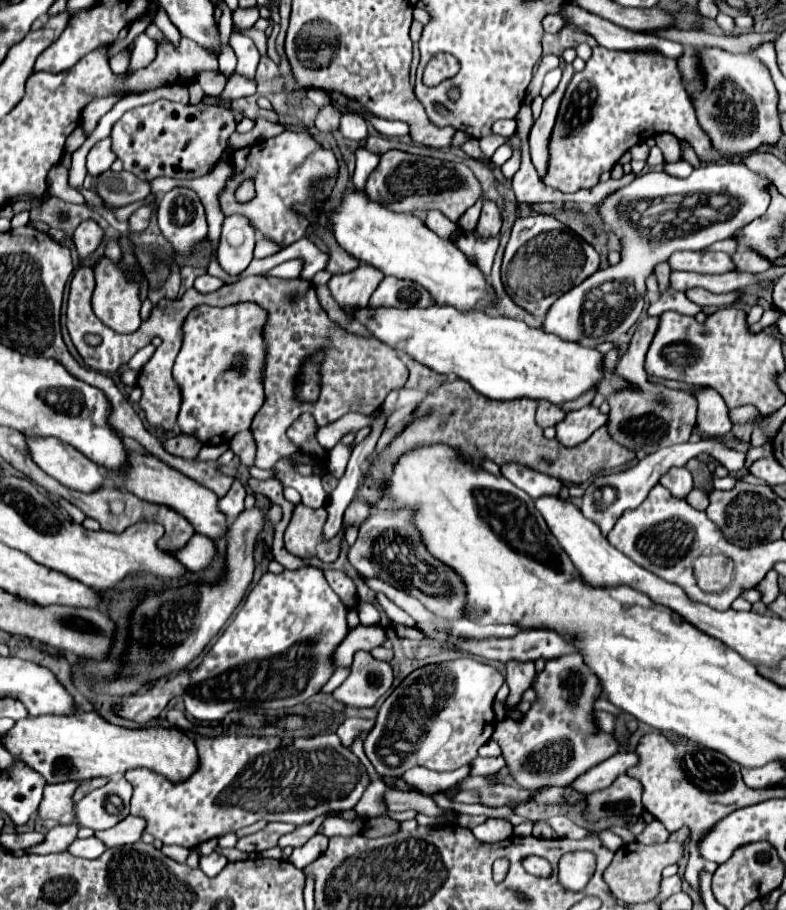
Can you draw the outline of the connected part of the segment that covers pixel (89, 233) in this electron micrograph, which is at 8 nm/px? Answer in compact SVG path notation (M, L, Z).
M92 219L82 221L74 233L74 245L76 245L78 257L80 259L94 257L102 239L104 239L104 231L98 227L96 221L92 221Z

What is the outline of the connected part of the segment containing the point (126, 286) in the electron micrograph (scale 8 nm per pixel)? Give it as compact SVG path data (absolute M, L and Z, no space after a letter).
M122 237L120 239L124 247L124 261L122 263L112 263L106 257L100 257L98 269L94 271L96 275L96 289L92 295L92 309L100 317L102 323L106 323L110 329L118 333L134 333L140 327L140 297L138 297L138 283L126 279L126 273L136 269L136 257L128 245L128 241Z

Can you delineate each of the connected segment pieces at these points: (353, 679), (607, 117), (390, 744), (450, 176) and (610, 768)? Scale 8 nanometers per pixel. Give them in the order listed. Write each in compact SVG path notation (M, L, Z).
M358 651L348 679L334 689L332 697L346 707L374 707L376 701L392 687L392 681L394 673L390 663L370 657L368 651Z
M594 47L584 71L572 77L562 99L548 143L550 157L542 181L562 193L590 189L604 171L616 165L622 153L658 133L672 133L678 141L688 141L706 163L720 159L720 153L712 149L710 139L698 127L676 61L660 53L624 53Z
M472 657L412 671L382 703L378 721L364 739L366 757L382 777L398 777L404 769L416 765L434 771L468 765L494 733L492 705L502 683L504 677L496 667Z
M392 149L382 155L380 165L366 179L366 193L396 213L438 209L456 223L482 197L482 185L464 163L436 161Z
M616 753L614 757L610 757L608 761L602 761L600 765L588 769L586 773L582 773L580 777L576 777L568 787L578 791L578 793L592 793L592 791L598 791L598 789L604 789L604 787L610 787L610 783L626 773L630 767L634 767L638 763L638 757L636 753Z

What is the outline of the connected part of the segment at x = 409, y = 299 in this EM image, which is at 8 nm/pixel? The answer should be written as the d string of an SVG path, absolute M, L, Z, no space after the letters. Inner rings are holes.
M384 277L374 295L370 297L368 305L418 305L418 307L430 307L436 301L430 297L430 293L408 279L396 279L396 277Z

